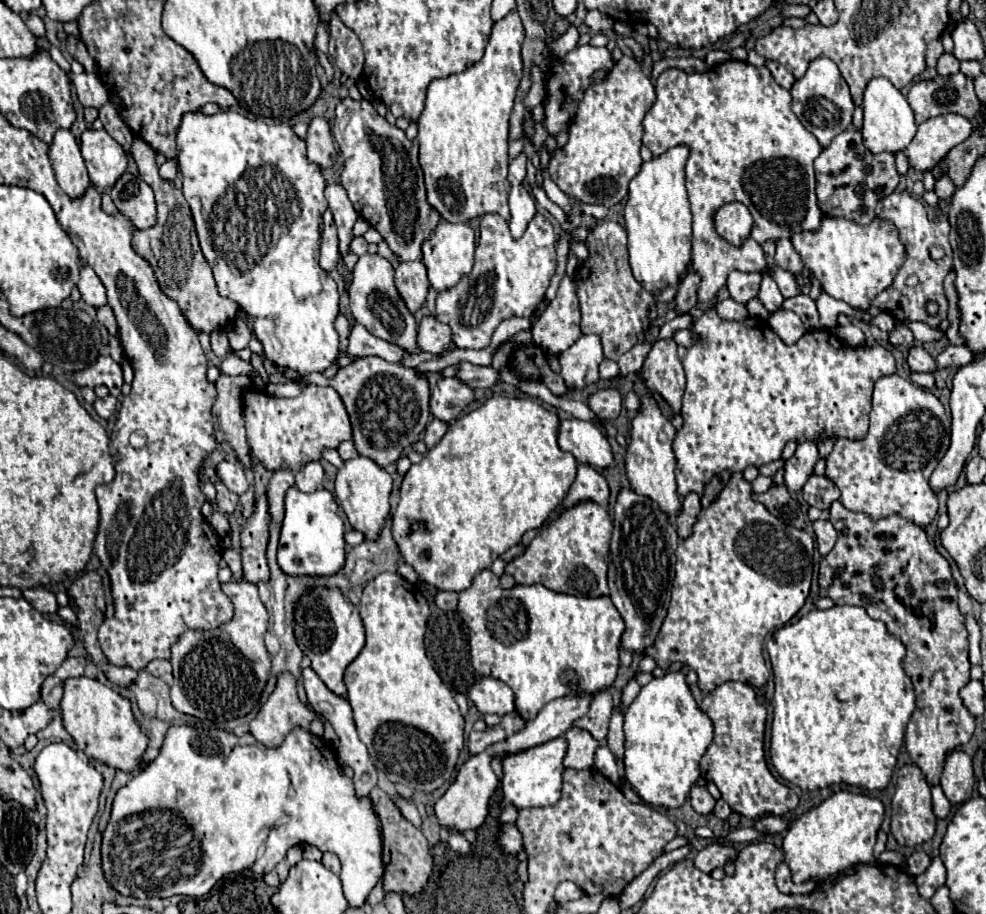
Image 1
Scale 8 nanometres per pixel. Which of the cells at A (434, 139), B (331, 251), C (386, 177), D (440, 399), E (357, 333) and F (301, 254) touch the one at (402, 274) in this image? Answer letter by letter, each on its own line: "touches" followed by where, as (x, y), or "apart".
A: apart
B: apart
C: touches (411, 260)
D: apart
E: apart
F: apart

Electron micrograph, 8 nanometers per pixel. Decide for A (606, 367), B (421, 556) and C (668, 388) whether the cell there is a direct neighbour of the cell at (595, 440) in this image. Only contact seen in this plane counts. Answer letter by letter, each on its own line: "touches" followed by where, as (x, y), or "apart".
A: apart
B: touches (564, 449)
C: apart

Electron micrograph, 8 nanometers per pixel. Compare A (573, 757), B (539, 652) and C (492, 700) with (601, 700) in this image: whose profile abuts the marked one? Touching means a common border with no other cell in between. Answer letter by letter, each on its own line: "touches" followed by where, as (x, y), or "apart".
A: touches (588, 733)
B: touches (601, 691)
C: apart

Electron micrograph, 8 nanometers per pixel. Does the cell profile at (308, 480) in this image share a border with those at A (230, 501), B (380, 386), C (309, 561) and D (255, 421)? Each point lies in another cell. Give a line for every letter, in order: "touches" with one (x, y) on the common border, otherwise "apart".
A: apart
B: apart
C: touches (306, 491)
D: touches (307, 463)

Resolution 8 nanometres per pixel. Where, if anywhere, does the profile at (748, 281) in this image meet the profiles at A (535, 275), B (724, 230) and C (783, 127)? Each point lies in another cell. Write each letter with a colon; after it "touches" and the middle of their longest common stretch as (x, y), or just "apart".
A: apart
B: apart
C: touches (741, 271)

